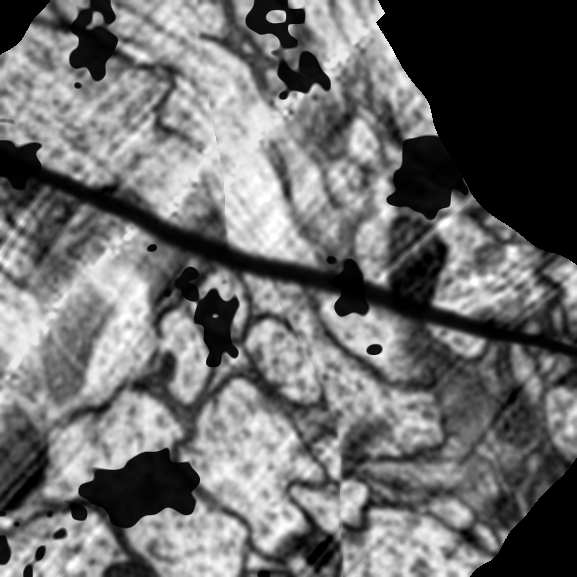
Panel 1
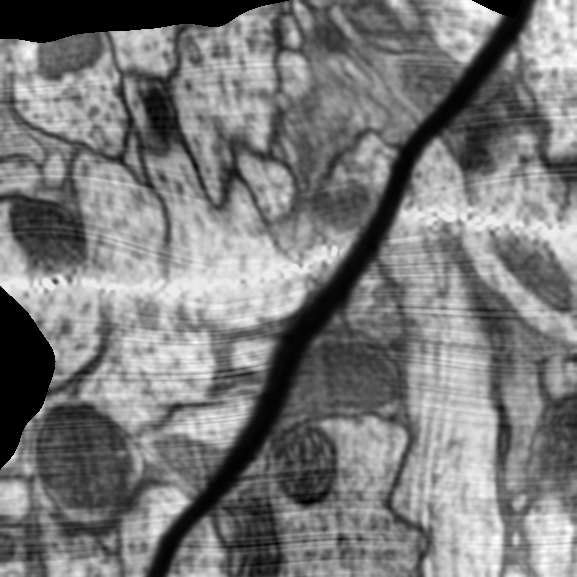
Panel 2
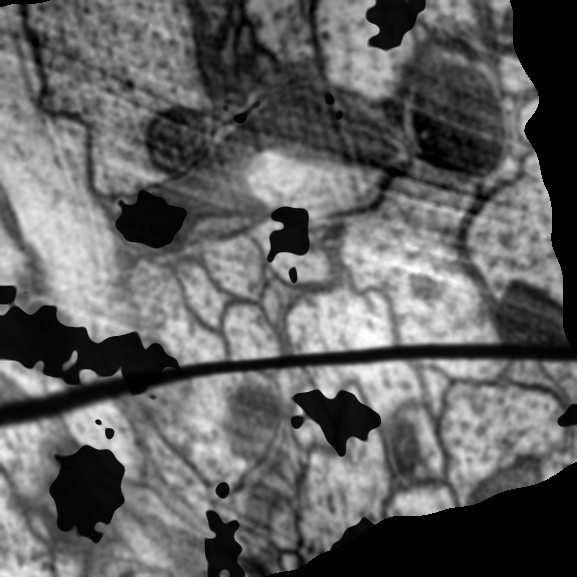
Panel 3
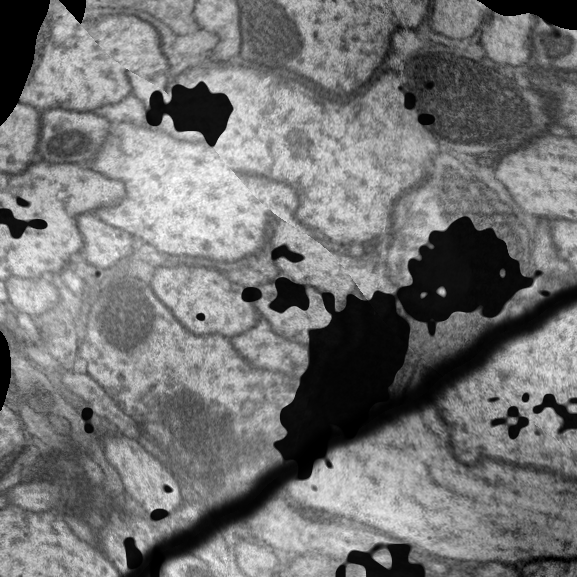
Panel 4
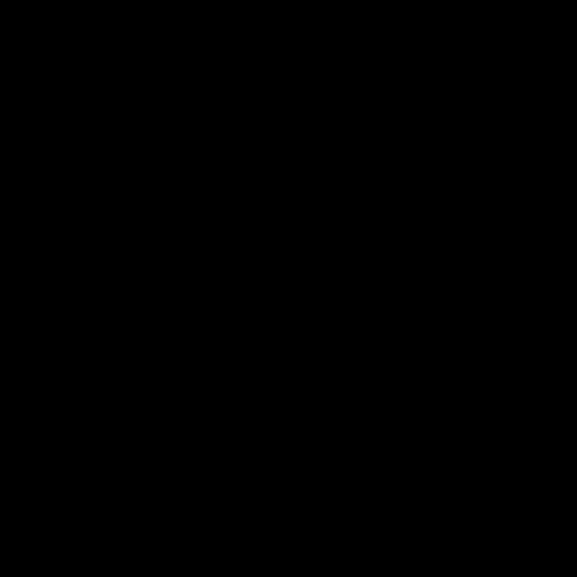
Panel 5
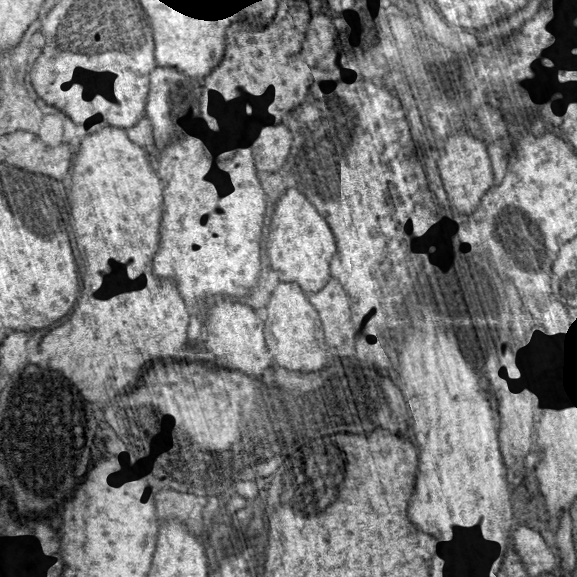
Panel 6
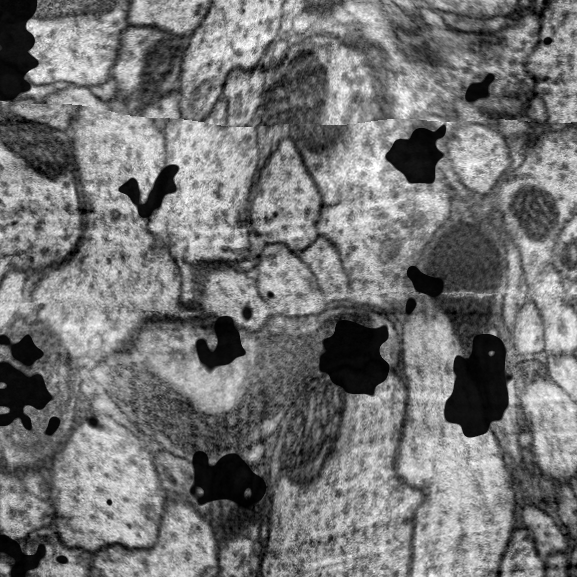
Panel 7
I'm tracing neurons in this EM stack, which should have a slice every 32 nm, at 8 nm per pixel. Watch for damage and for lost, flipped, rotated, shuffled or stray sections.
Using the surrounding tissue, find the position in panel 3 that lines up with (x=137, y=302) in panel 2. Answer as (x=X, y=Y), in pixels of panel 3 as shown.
(x=438, y=289)

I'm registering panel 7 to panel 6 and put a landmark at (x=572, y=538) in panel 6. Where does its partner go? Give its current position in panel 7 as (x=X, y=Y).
(x=576, y=516)

